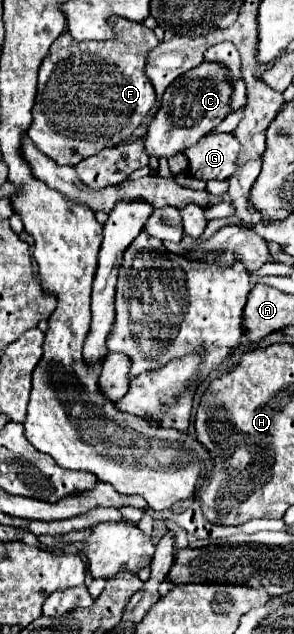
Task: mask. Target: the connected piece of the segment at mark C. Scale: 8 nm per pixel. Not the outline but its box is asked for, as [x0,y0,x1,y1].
[145,61,231,157]

